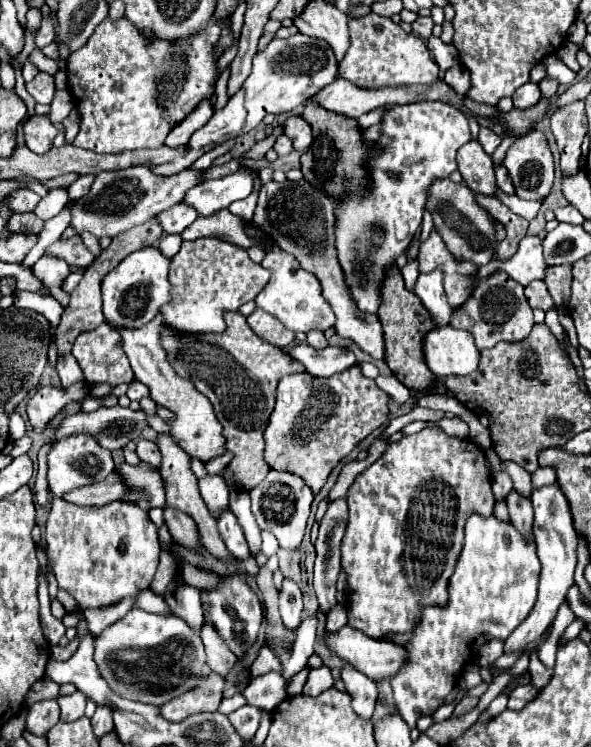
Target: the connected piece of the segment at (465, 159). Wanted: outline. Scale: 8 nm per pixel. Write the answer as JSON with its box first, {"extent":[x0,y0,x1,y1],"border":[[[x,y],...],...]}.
{"extent":[458,140,494,194],"border":[[[470,140],[458,150],[458,170],[470,190],[494,194],[494,164],[478,140]]]}

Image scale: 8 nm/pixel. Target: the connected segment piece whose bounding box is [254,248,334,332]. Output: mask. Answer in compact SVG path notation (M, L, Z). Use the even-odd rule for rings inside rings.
M274 248L274 252L266 254L261 265L272 268L274 272L272 272L270 282L264 286L264 290L254 300L258 308L276 316L292 332L310 332L314 328L328 330L330 326L334 326L334 312L330 310L328 302L322 296L322 288L320 288L318 278L314 274L302 270L302 266L298 266L296 258Z

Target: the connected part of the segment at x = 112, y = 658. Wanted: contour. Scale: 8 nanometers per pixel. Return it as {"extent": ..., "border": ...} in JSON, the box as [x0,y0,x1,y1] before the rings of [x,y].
{"extent":[94,608,206,706],"border":[[[134,608],[96,636],[94,660],[114,694],[160,706],[176,692],[192,690],[196,686],[198,678],[202,678],[196,672],[206,666],[206,652],[200,632],[196,632],[180,616],[172,612],[150,614],[146,610]]]}

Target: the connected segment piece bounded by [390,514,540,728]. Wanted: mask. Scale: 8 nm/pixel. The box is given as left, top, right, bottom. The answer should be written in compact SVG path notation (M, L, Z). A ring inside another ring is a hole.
M472 514L466 522L466 542L458 556L454 574L448 582L448 594L450 600L446 606L420 606L420 620L412 630L412 638L408 644L404 644L406 658L402 668L392 676L392 690L394 690L394 702L400 716L408 722L410 728L416 726L416 720L420 716L432 716L446 700L446 696L456 686L458 678L464 672L464 666L478 658L478 650L490 642L490 640L506 640L518 624L522 624L530 610L534 608L534 602L538 600L538 578L540 578L540 562L536 554L536 542L534 538L526 538L524 534L518 534L514 524L510 520L500 520L494 514L480 516Z

